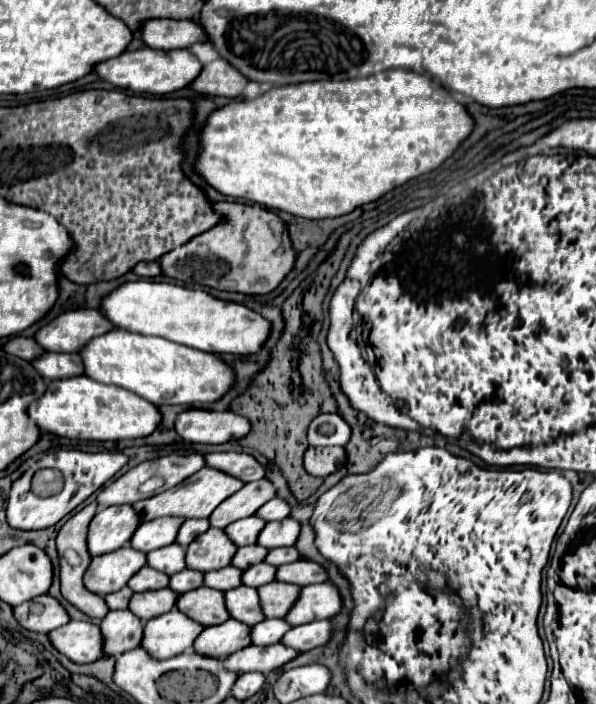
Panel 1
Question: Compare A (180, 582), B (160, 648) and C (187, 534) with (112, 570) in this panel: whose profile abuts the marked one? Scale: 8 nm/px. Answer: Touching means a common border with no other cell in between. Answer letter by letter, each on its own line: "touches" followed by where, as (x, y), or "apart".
A: apart
B: apart
C: apart

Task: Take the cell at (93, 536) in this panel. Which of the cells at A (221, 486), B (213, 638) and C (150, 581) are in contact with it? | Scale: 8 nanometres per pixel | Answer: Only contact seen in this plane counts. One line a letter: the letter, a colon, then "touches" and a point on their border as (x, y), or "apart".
A: touches (136, 513)
B: apart
C: apart

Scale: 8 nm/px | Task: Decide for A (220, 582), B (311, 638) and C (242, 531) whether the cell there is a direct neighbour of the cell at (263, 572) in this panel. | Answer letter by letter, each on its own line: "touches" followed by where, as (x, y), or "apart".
A: touches (239, 578)
B: apart
C: apart

